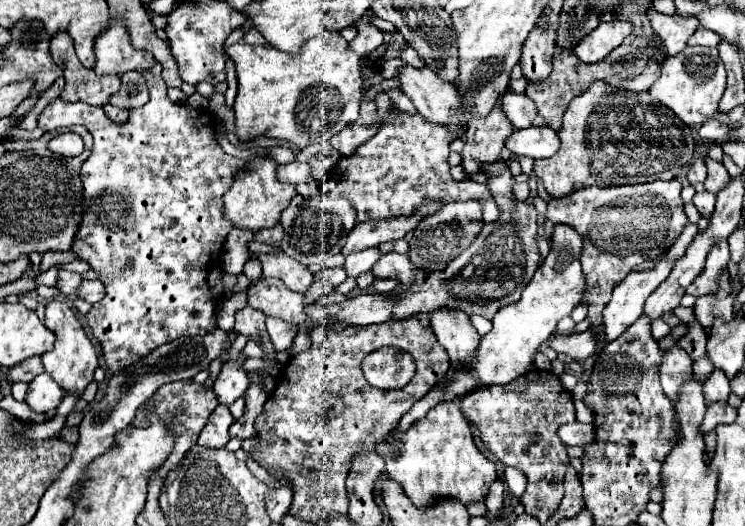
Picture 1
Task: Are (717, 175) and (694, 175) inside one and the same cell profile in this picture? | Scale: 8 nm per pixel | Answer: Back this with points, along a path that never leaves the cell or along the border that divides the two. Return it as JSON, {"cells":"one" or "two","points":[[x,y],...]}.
{"cells":"two","points":[[703,182],[706,180],[707,177],[707,167],[705,164],[704,156]]}

